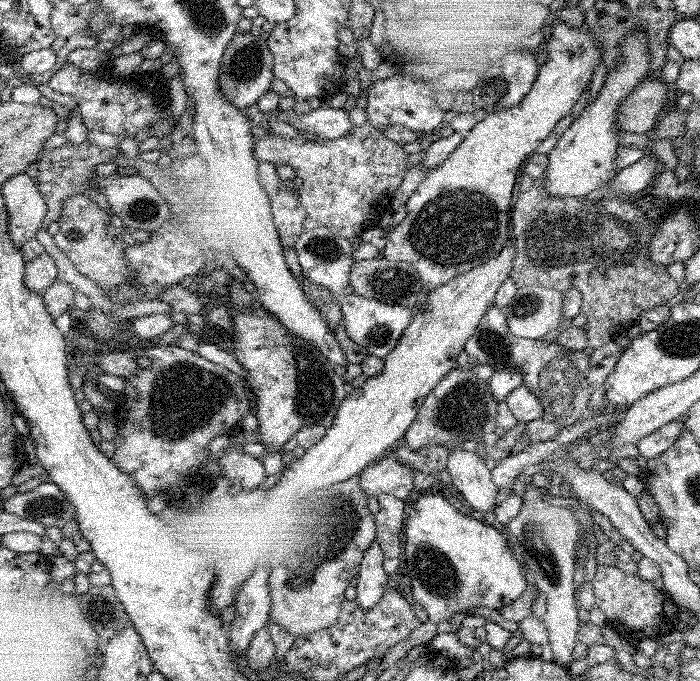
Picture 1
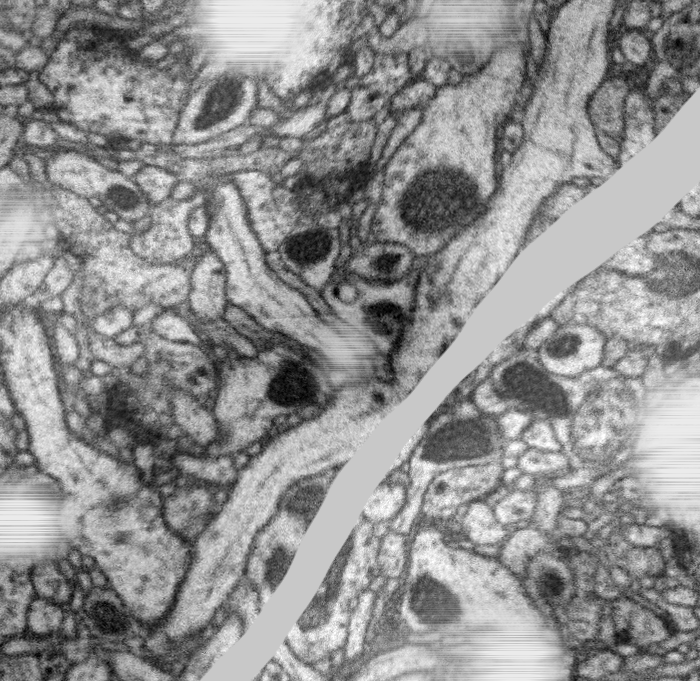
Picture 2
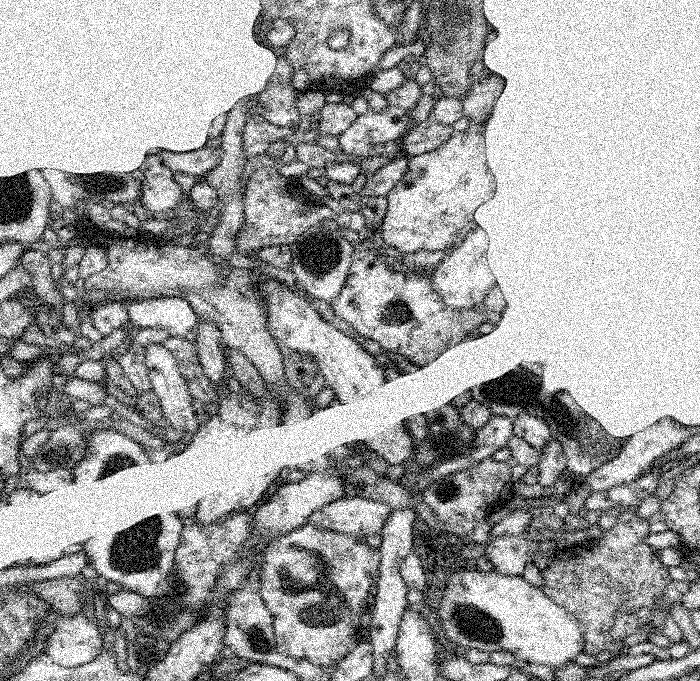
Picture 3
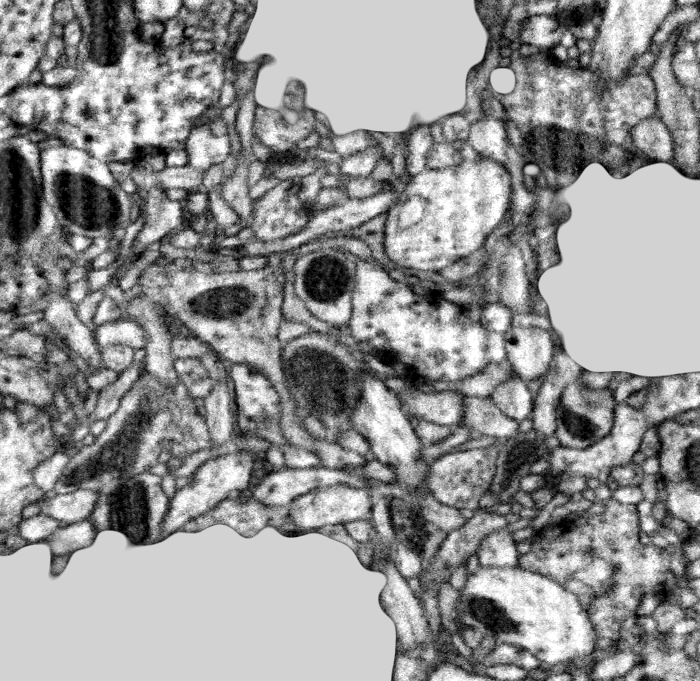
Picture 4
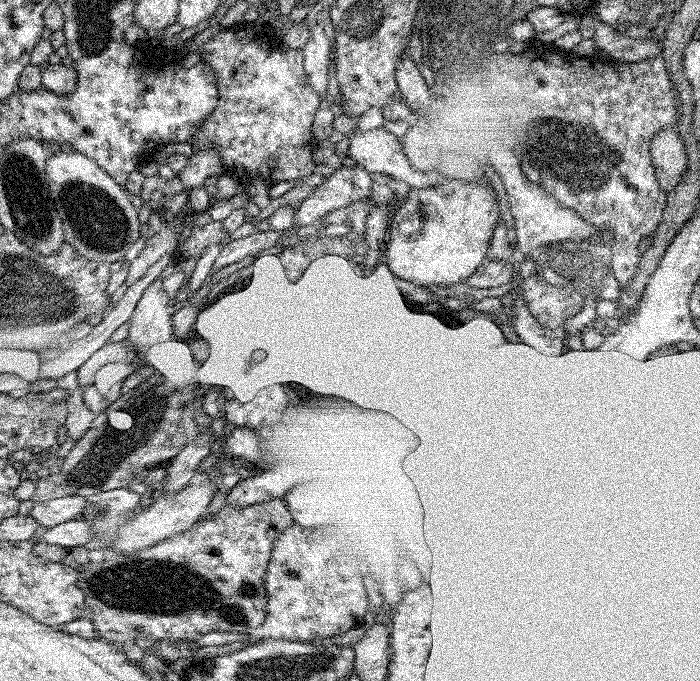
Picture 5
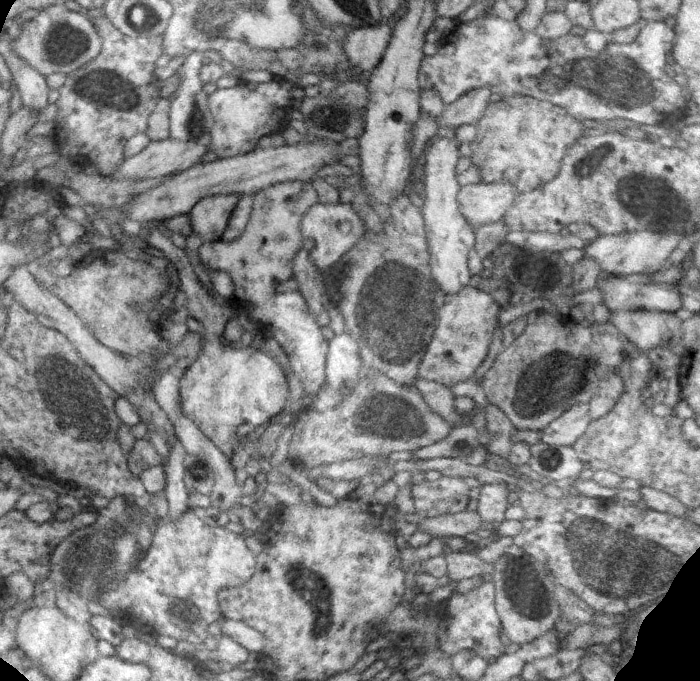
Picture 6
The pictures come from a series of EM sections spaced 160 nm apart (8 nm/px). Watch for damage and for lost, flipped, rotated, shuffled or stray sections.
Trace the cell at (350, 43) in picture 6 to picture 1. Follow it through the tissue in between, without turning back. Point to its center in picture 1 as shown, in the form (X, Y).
(470, 475)

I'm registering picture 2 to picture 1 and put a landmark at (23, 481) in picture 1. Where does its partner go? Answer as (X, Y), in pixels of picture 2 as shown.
(10, 473)

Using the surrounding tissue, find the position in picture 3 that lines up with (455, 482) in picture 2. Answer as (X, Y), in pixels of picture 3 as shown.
(465, 484)

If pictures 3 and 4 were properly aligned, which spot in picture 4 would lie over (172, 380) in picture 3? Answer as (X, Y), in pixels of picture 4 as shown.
(181, 402)

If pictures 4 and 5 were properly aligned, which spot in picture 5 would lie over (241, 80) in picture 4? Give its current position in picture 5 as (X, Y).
(242, 71)

